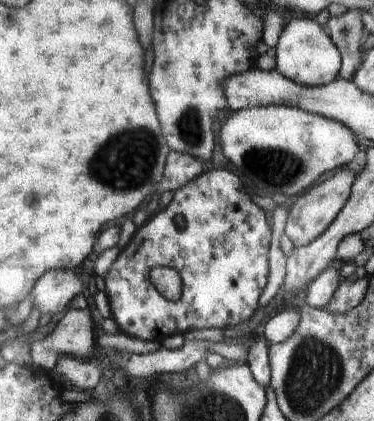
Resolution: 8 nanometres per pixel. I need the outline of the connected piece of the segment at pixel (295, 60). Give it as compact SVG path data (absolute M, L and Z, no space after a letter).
M307 18L291 19L283 28L275 50L276 69L285 78L307 87L320 87L339 77L341 57L339 50L319 23Z

